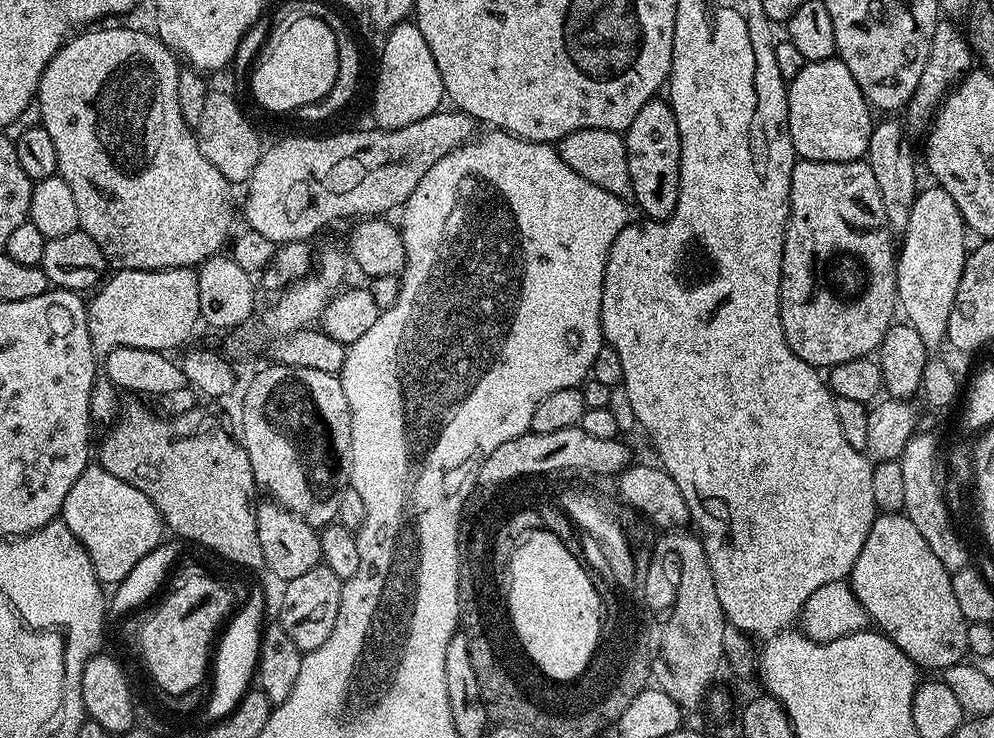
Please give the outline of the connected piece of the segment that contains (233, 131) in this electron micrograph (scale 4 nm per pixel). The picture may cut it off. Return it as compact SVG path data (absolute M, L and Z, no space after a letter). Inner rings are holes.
M216 90L209 91L206 107L202 109L202 122L198 122L194 131L202 154L206 154L210 162L214 162L229 185L243 185L249 180L259 162L262 145L260 146L260 136L256 133L255 126L244 117L244 112L234 97Z

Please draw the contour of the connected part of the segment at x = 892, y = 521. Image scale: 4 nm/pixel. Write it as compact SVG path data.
M884 512L877 515L870 526L870 534L862 546L862 554L858 554L858 562L854 562L850 577L852 593L862 602L868 611L869 621L884 635L889 636L901 650L915 662L917 669L937 668L943 670L961 663L969 655L966 646L966 630L968 621L964 619L962 610L958 610L958 601L954 599L952 573L930 550L926 538L914 527L914 522L900 512Z

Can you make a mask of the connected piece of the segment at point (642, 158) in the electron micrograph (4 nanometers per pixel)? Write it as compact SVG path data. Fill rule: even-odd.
M653 98L638 110L634 122L623 133L626 157L629 158L632 196L652 222L668 220L678 206L680 185L680 135L672 105L664 98Z

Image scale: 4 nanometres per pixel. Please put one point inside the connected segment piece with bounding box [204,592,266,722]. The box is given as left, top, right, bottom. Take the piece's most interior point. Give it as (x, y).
(236, 658)

